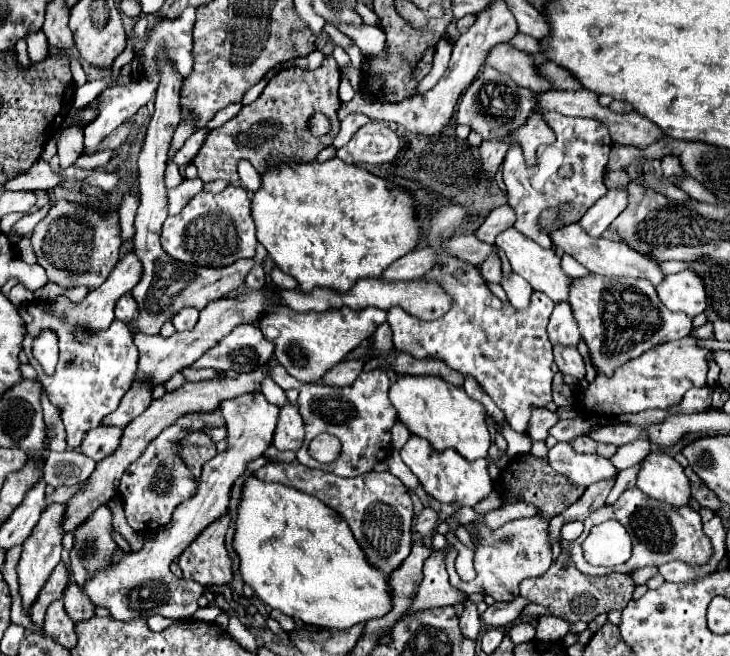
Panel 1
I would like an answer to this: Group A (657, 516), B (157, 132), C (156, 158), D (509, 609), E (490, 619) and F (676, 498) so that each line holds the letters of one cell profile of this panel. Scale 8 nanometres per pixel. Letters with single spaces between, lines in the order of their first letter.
A
B C
D E
F

